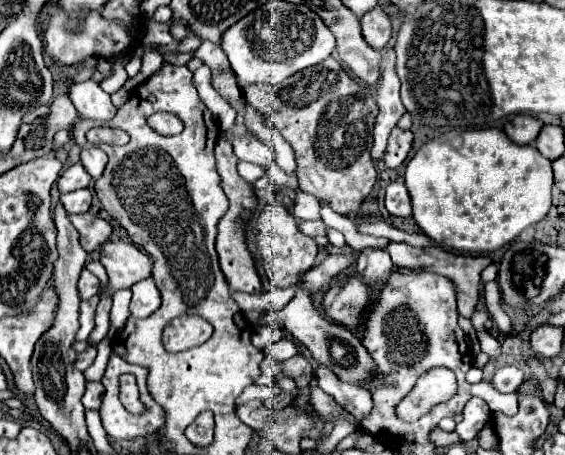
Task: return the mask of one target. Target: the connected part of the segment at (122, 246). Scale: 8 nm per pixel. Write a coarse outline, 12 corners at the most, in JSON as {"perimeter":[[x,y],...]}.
{"perimeter":[[106,242],[100,264],[108,294],[152,272],[152,258],[130,242]]}

